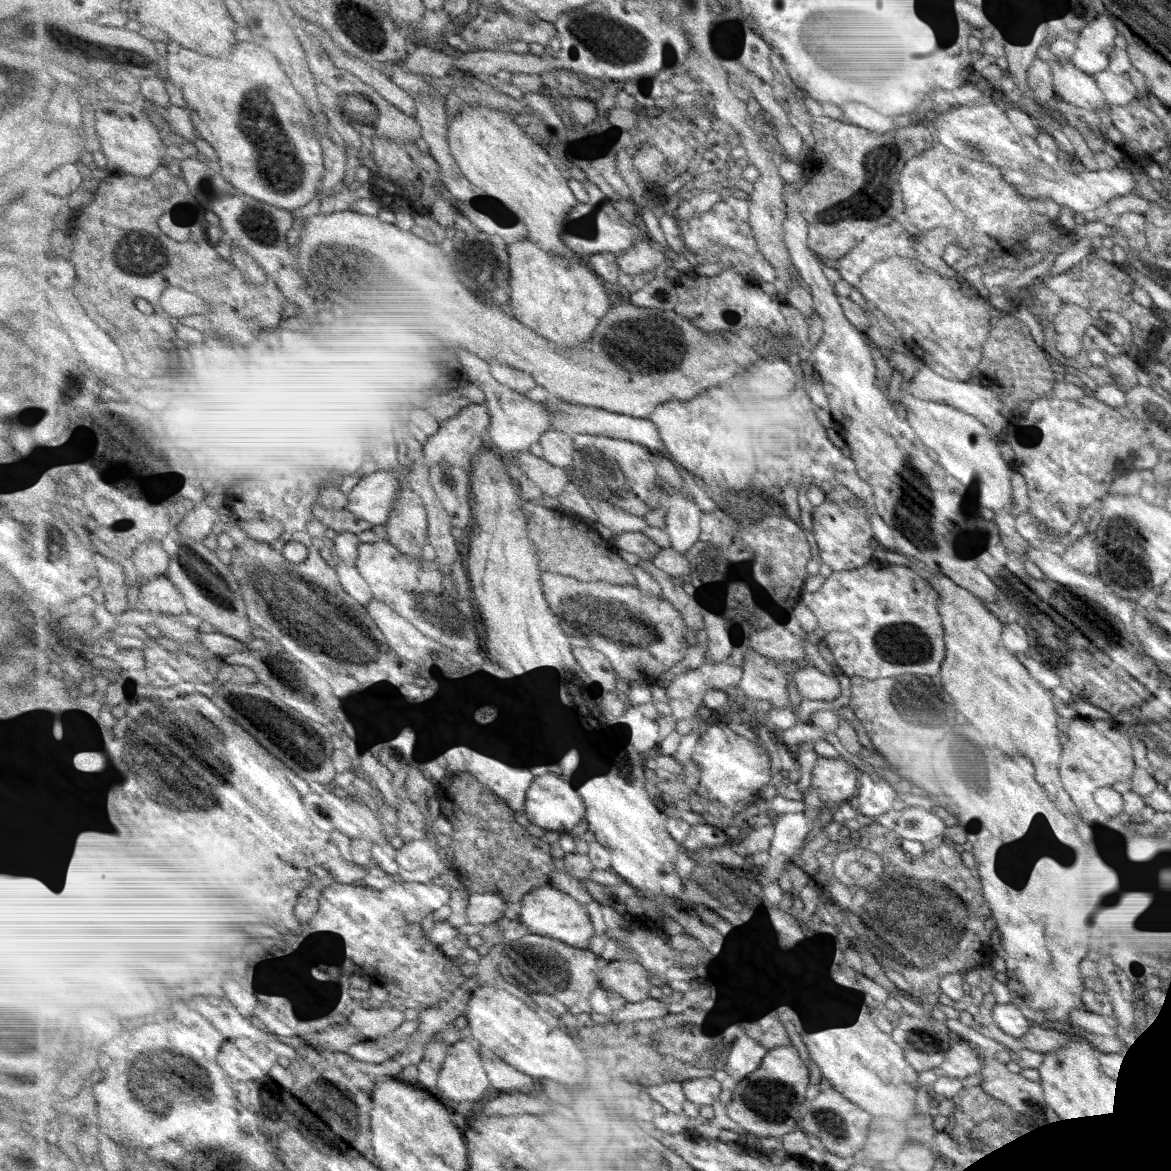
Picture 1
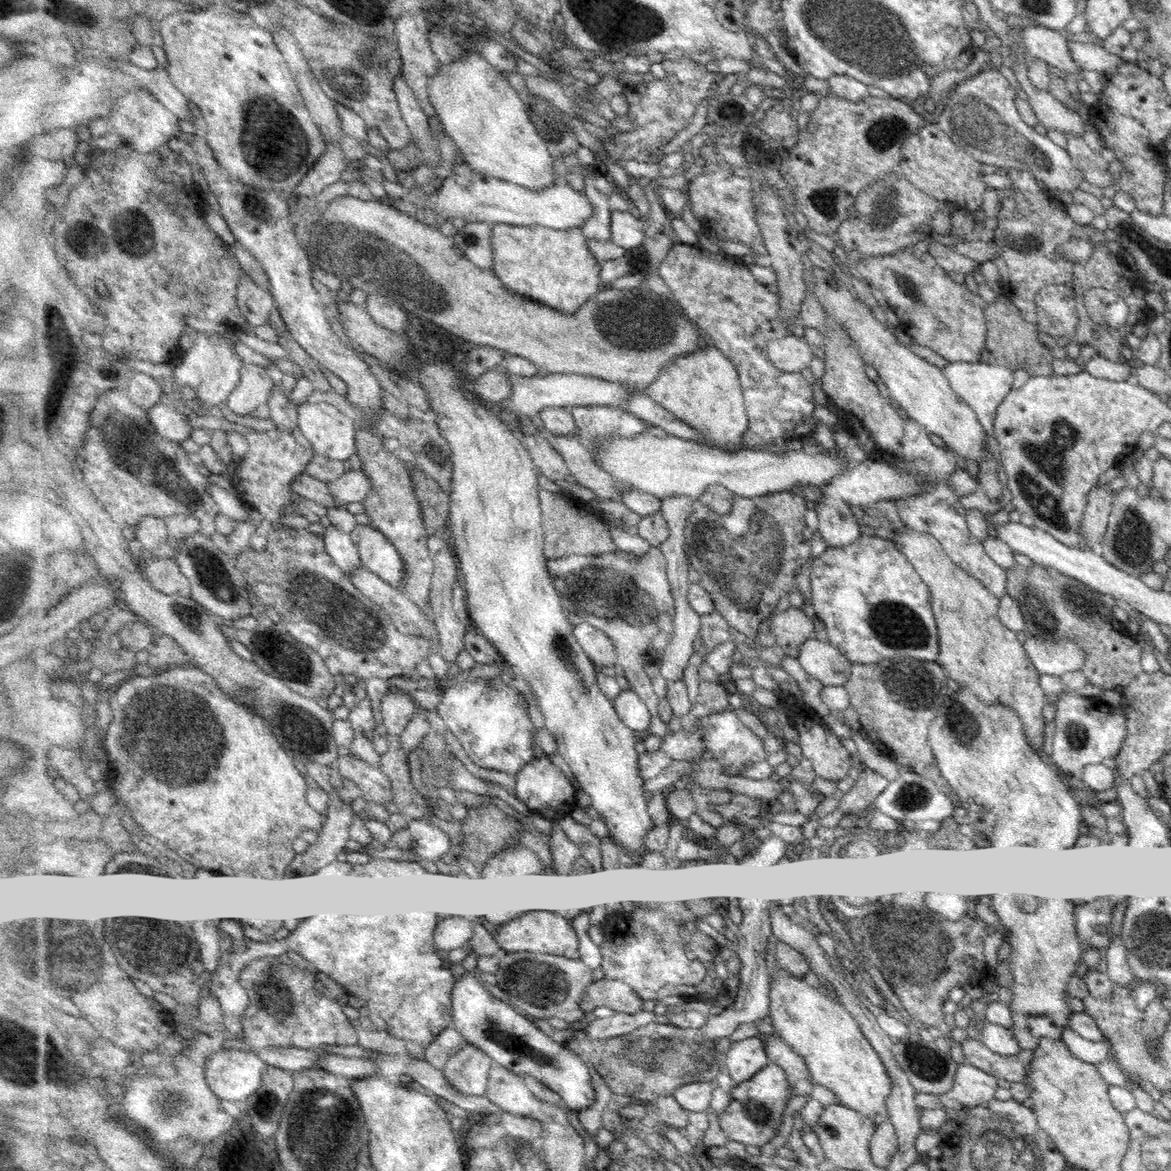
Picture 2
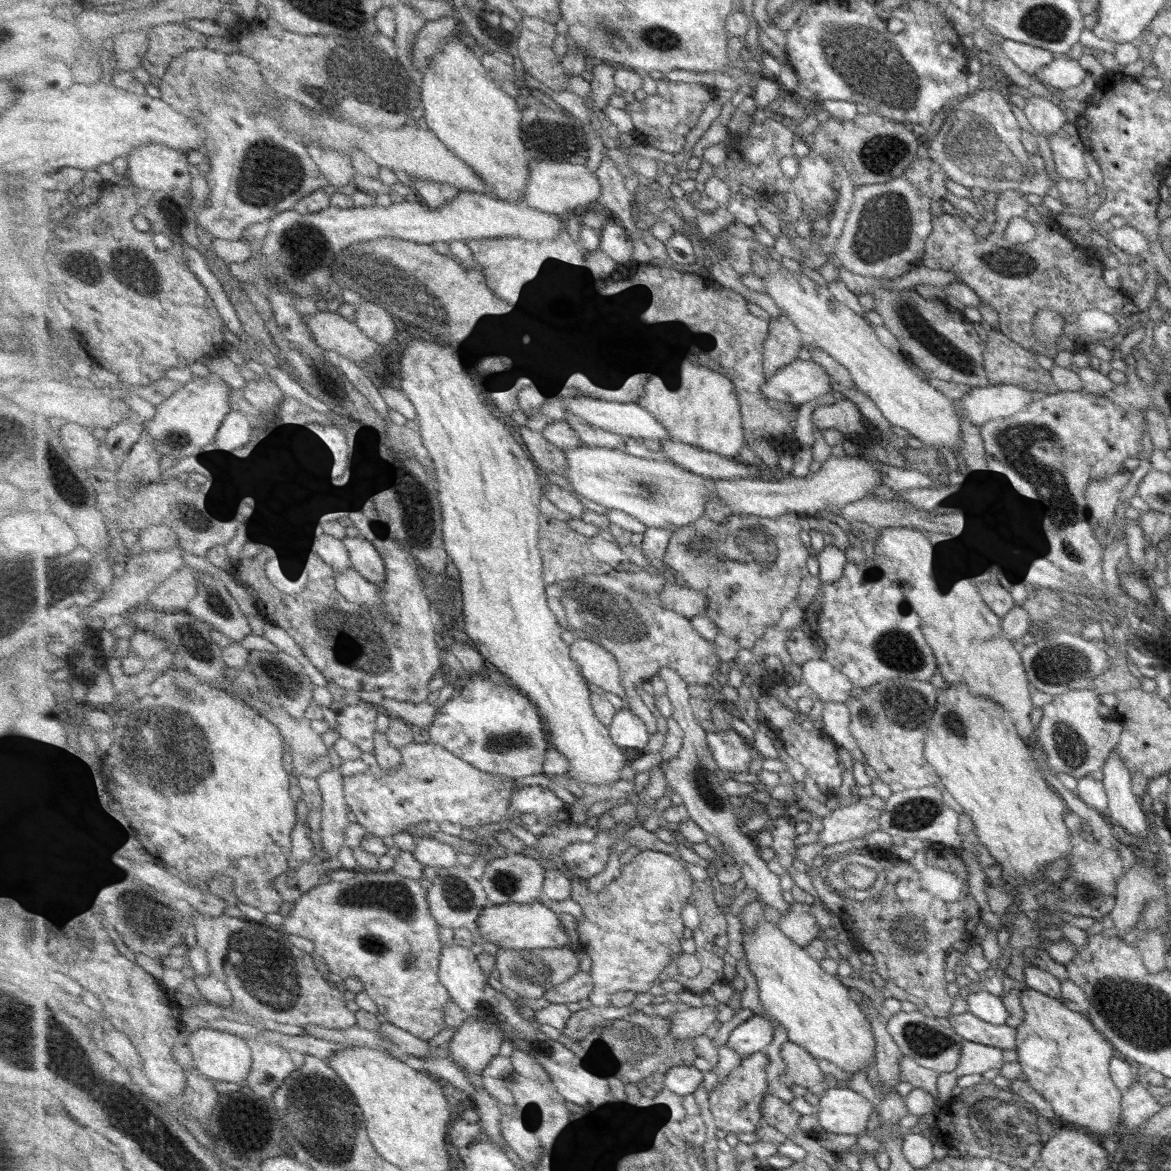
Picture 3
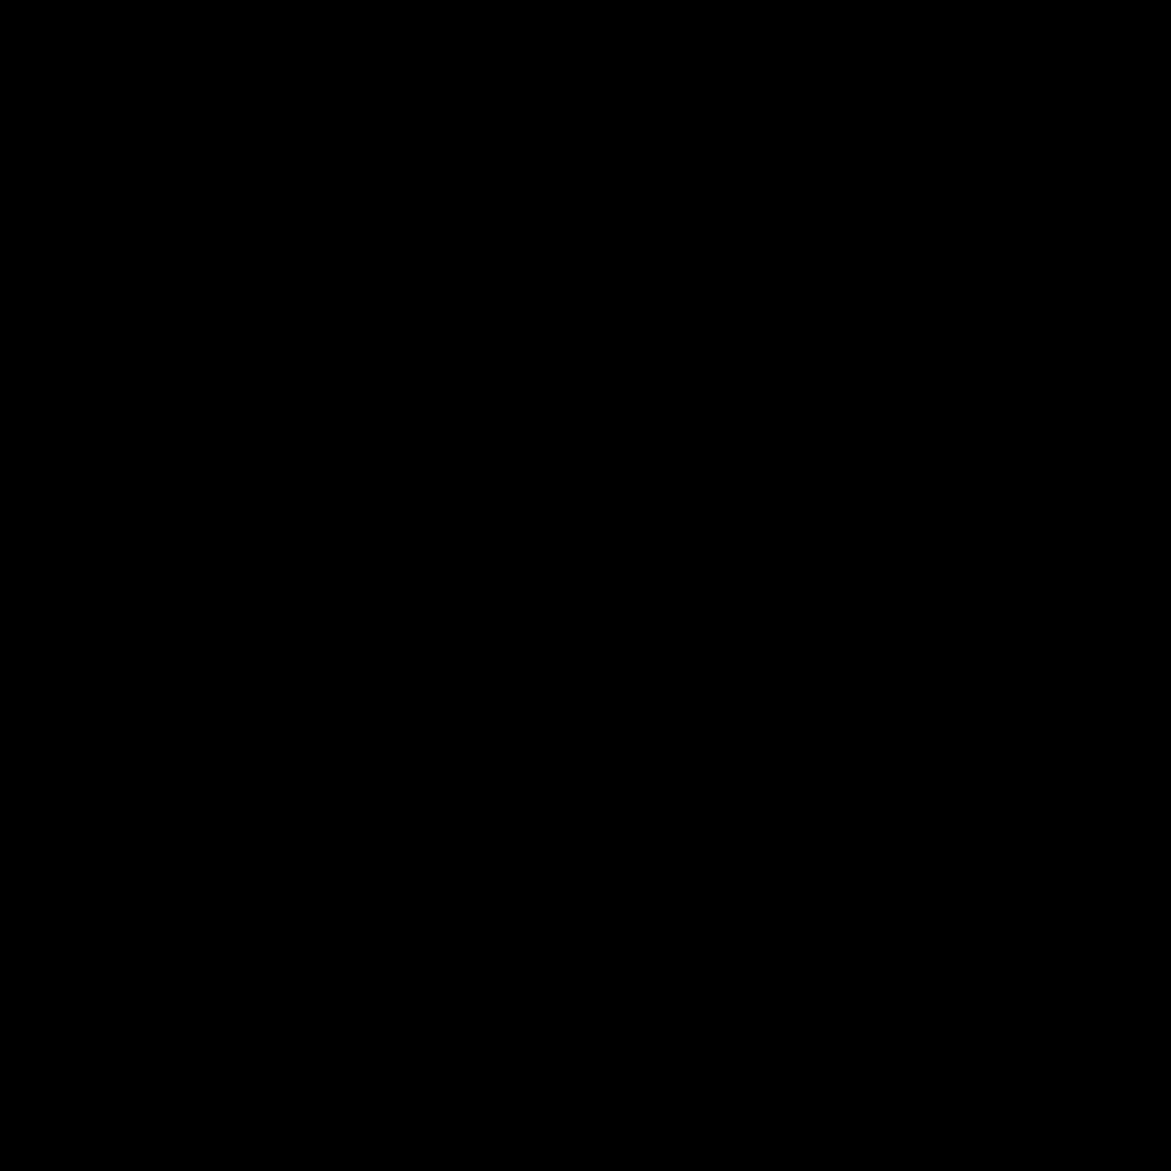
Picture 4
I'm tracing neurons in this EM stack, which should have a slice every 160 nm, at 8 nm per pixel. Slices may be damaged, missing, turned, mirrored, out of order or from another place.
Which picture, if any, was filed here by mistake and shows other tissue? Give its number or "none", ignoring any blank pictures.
none

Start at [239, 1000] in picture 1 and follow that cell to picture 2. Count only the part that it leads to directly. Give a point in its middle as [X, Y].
[382, 950]

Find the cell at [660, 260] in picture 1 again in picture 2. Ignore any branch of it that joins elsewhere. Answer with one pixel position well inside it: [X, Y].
[627, 231]

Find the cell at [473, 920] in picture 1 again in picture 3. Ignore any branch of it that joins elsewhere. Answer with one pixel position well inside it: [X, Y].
[512, 880]

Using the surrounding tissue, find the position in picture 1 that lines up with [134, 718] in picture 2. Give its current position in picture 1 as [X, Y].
[135, 737]

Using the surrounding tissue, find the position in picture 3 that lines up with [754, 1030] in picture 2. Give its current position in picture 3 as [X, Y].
[754, 1017]

